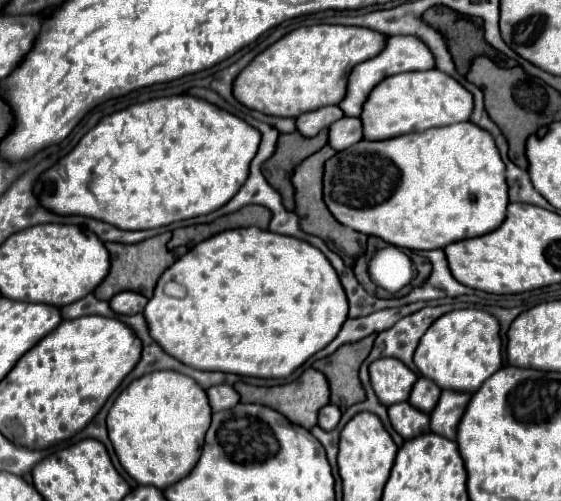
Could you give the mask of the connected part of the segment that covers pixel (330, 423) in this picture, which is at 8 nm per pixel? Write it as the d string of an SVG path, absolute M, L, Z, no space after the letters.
M329 403L319 411L319 427L325 431L333 431L341 419L341 411L337 405Z

